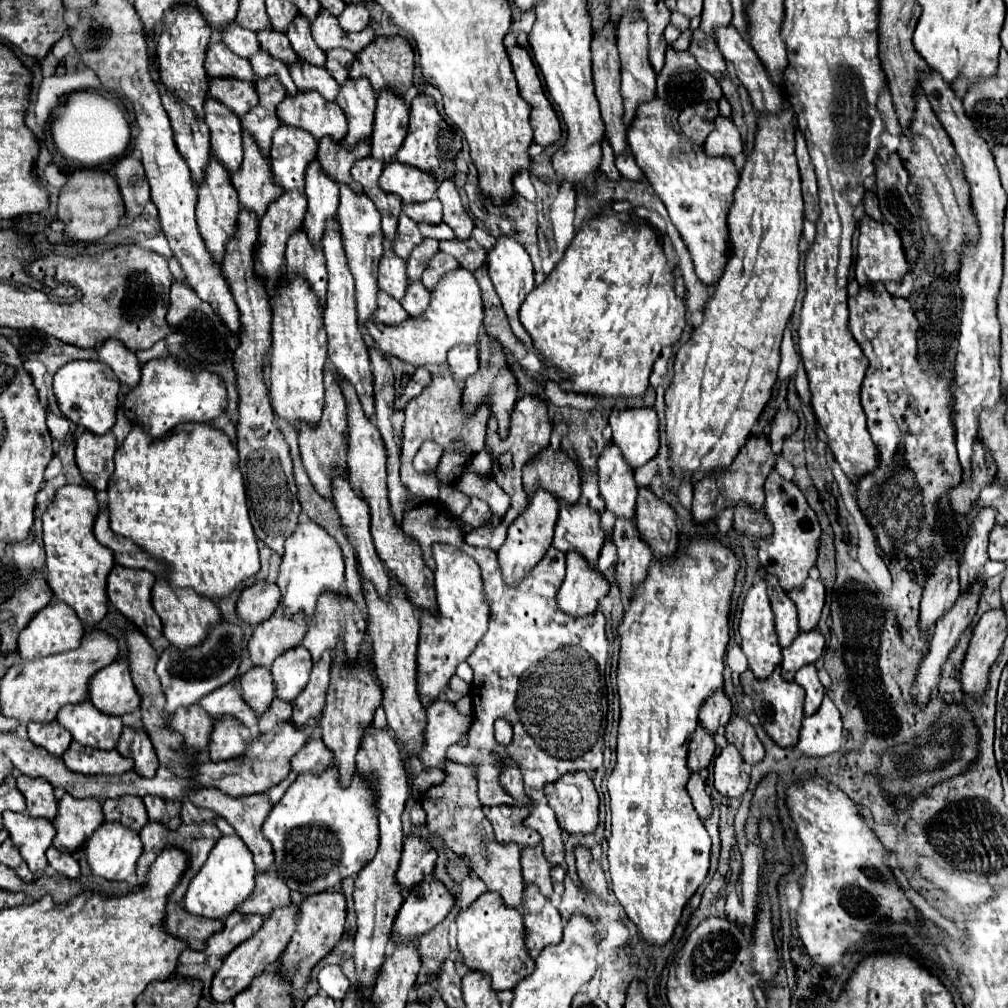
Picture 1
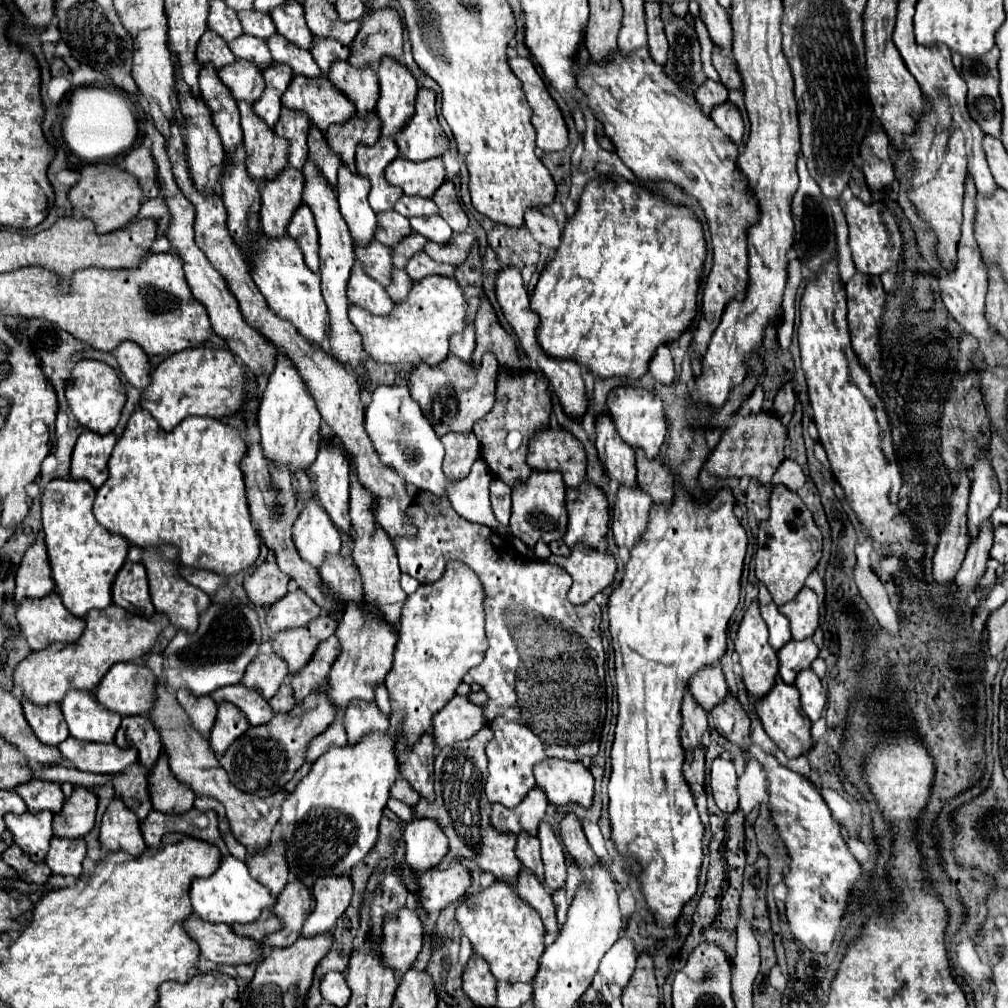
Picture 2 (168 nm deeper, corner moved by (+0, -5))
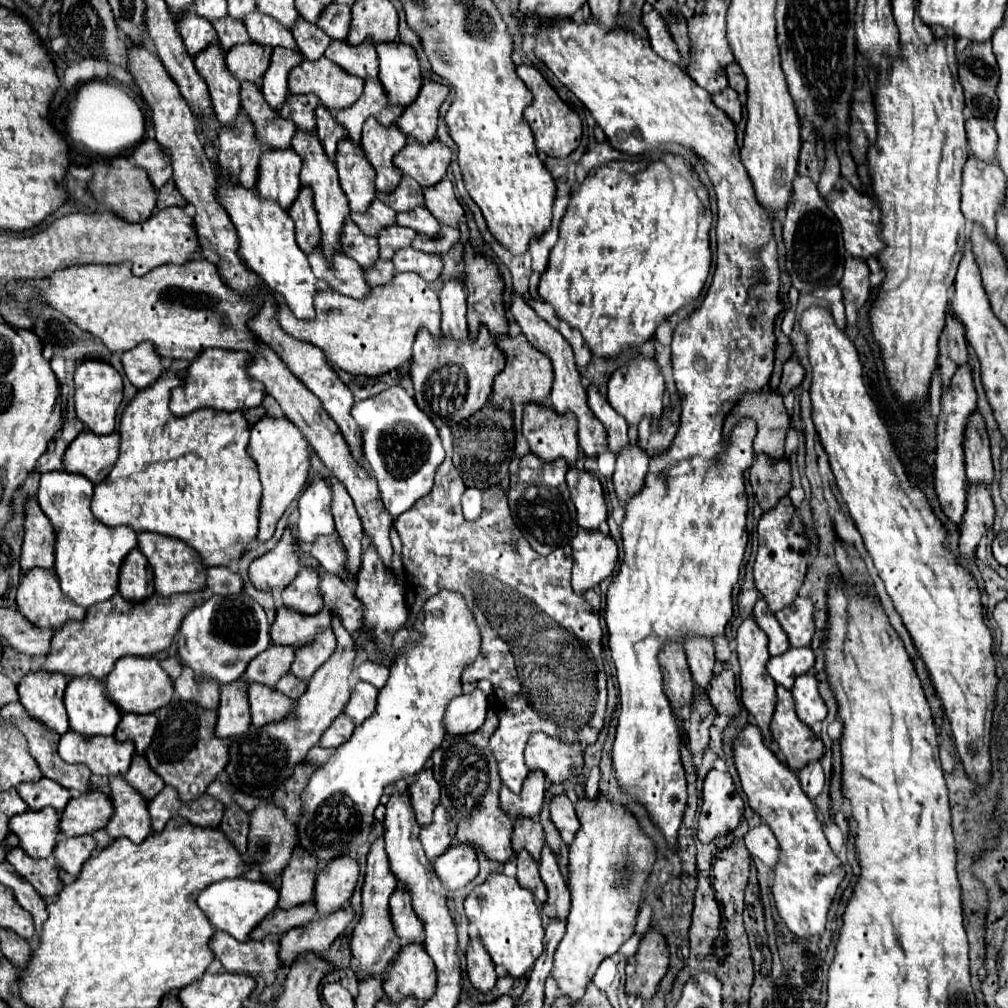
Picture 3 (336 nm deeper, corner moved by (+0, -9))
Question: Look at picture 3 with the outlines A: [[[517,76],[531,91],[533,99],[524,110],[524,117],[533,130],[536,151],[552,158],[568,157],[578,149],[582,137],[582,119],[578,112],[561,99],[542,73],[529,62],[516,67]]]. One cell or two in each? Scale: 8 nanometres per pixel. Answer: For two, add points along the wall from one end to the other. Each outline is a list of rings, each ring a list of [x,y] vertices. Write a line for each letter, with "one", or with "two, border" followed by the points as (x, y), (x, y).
A: one

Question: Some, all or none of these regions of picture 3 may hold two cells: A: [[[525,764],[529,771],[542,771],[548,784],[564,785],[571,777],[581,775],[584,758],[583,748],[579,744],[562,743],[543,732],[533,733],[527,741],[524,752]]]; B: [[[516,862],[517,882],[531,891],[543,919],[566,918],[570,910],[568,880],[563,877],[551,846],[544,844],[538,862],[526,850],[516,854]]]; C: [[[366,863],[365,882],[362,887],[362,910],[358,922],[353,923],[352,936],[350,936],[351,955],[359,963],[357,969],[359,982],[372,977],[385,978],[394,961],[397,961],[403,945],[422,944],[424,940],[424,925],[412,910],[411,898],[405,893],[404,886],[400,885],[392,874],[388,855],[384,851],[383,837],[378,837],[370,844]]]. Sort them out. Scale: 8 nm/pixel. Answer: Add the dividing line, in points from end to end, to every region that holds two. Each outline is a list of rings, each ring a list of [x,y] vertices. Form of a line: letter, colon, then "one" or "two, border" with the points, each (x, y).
A: one
B: two, border (538, 862), (538, 873), (547, 894), (541, 908)
C: two, border (398, 883), (389, 897), (388, 911), (391, 928), (403, 944)

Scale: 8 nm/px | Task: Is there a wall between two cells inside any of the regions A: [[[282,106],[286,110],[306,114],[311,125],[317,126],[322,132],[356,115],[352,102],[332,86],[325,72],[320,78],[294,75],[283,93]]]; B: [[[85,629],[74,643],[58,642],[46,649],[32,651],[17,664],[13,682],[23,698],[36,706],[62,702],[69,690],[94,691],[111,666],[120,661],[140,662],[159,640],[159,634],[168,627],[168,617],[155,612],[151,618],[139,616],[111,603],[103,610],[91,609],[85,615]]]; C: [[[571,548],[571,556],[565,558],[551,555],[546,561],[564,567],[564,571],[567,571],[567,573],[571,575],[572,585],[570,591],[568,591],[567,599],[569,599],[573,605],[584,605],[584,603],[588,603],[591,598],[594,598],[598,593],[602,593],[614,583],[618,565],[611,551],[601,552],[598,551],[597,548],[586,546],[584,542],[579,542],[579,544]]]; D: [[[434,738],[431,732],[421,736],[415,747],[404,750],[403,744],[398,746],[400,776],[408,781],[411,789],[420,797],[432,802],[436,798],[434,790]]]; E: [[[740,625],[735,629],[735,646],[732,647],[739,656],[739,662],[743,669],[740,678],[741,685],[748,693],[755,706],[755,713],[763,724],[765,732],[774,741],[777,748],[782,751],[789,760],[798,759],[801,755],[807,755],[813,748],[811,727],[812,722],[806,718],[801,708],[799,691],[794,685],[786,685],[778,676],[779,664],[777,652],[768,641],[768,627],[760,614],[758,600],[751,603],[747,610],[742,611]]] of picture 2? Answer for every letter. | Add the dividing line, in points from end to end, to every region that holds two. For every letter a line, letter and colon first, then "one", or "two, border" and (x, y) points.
A: one
B: one
C: one
D: one
E: two, border (777, 675), (770, 689), (760, 698), (752, 701)

